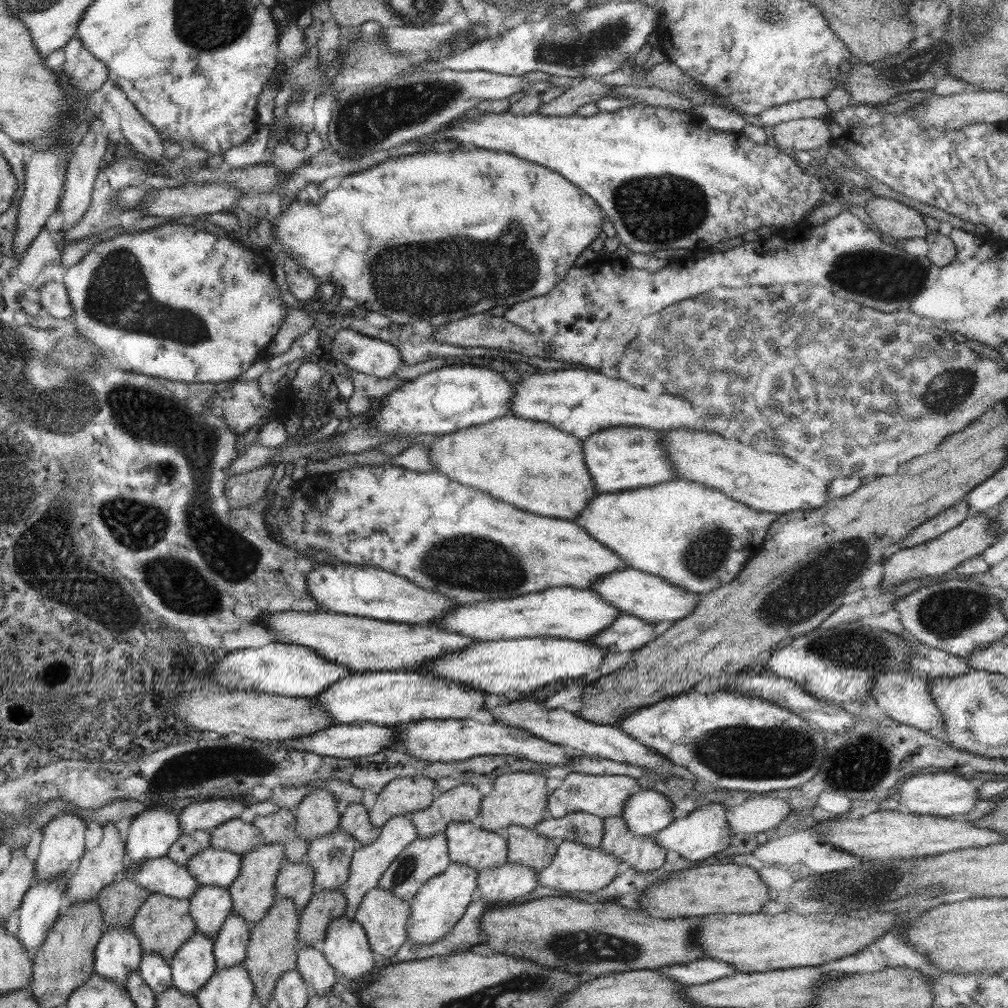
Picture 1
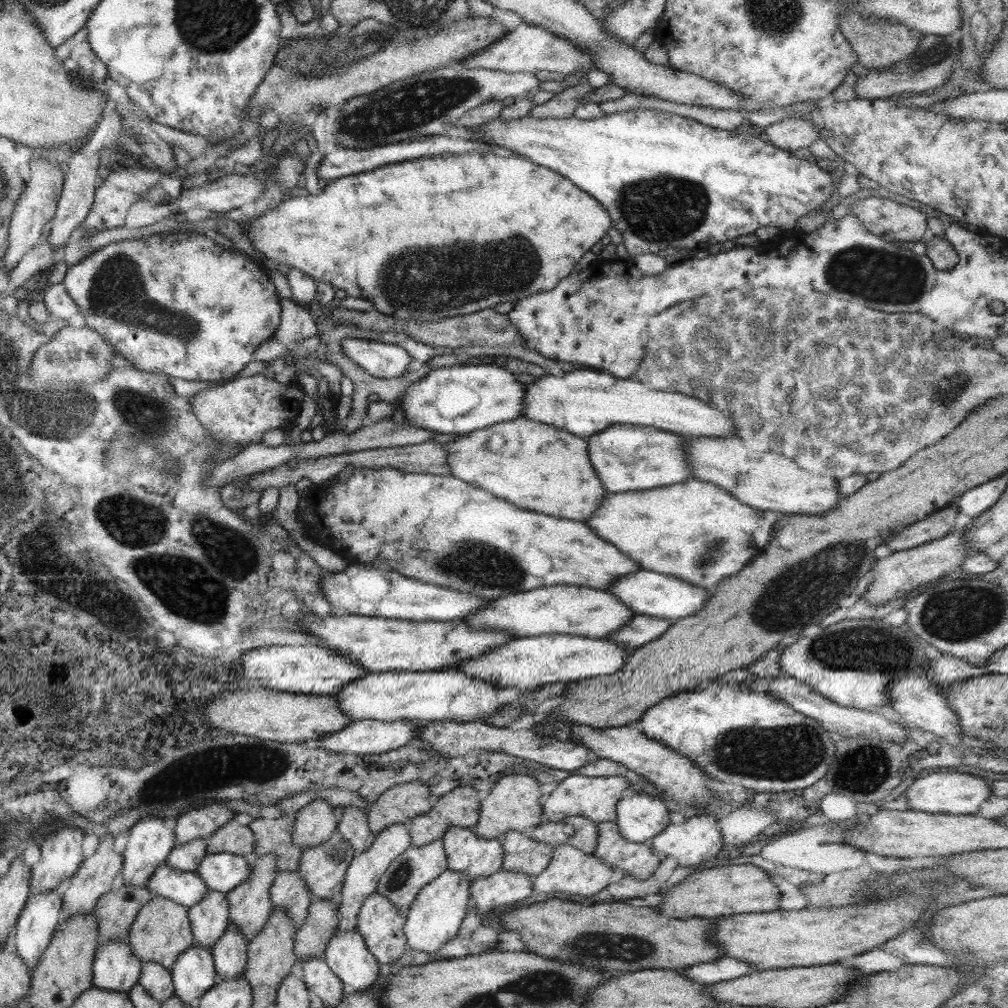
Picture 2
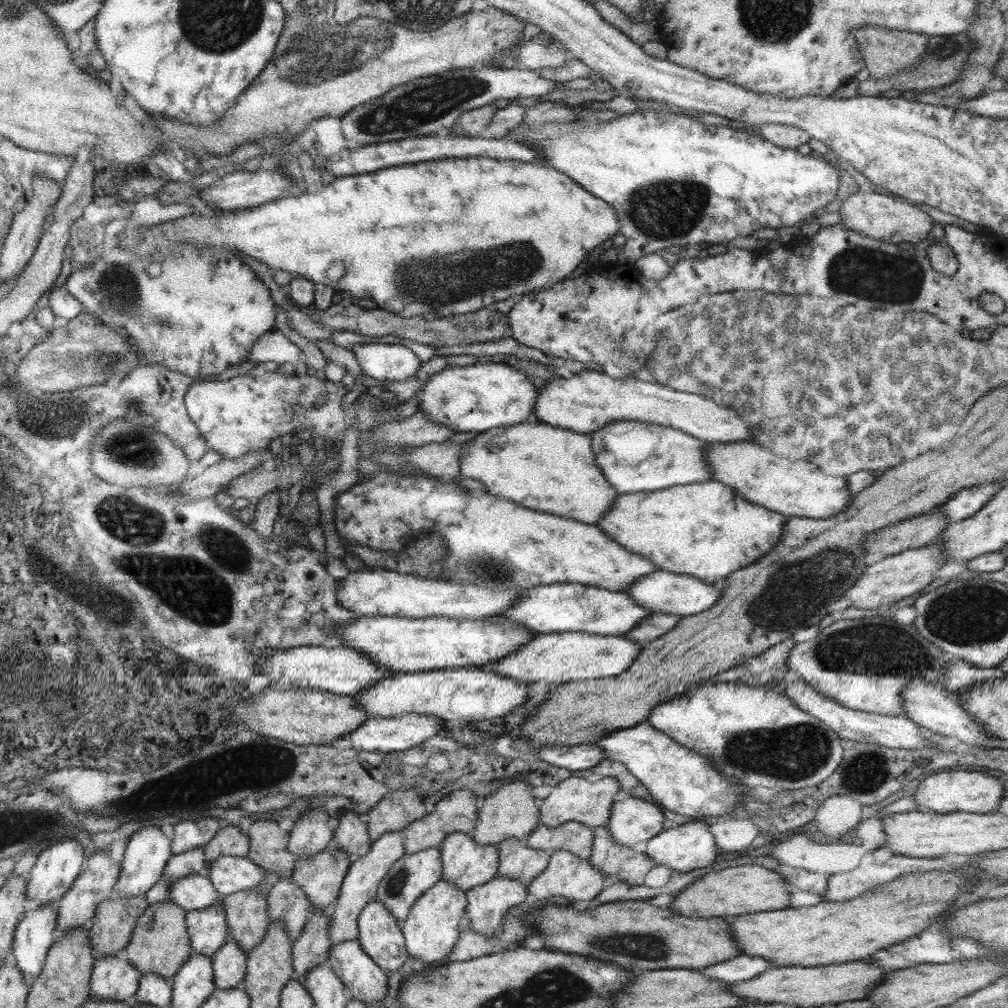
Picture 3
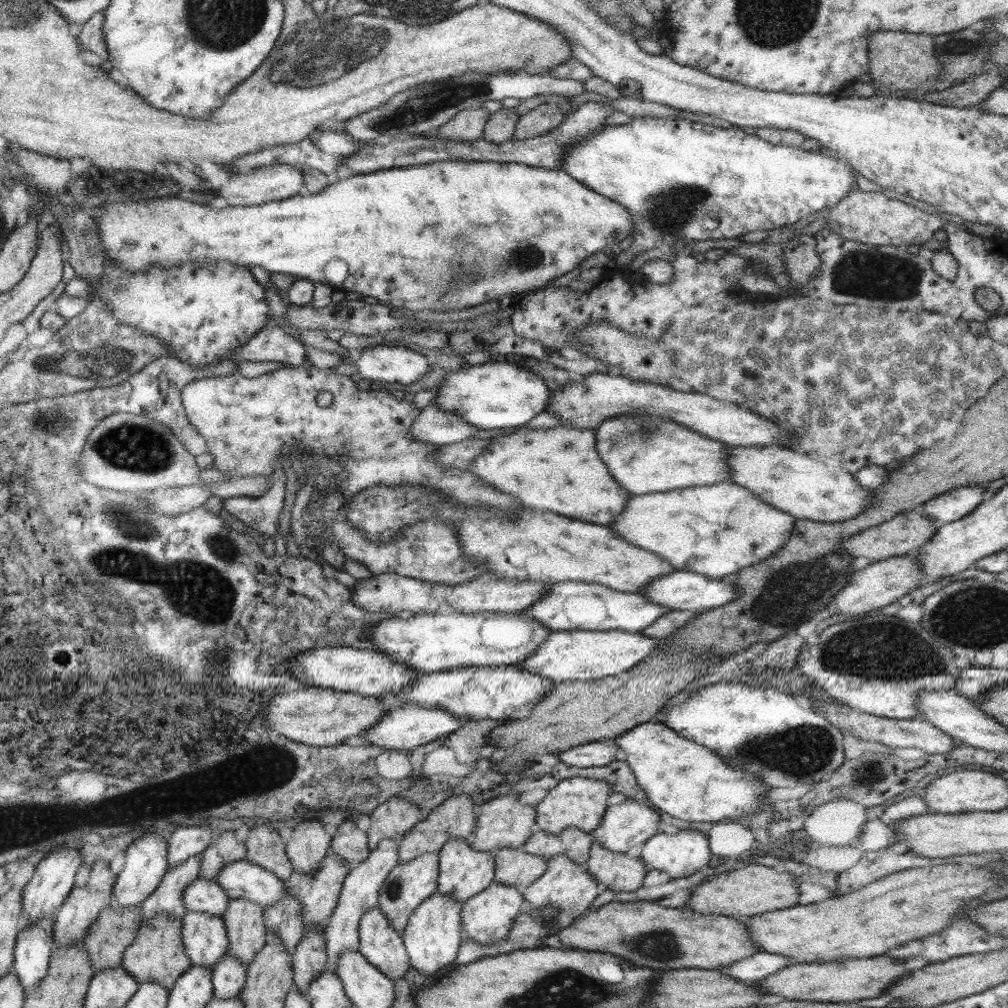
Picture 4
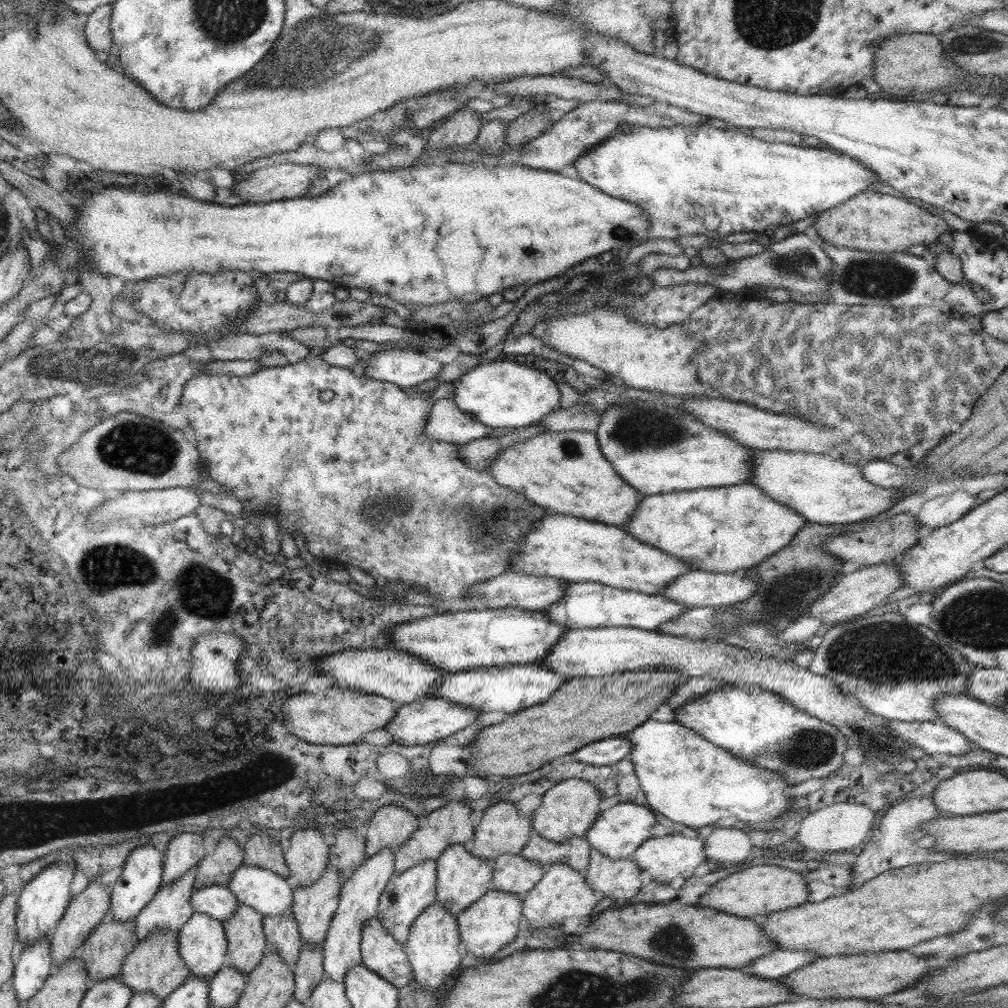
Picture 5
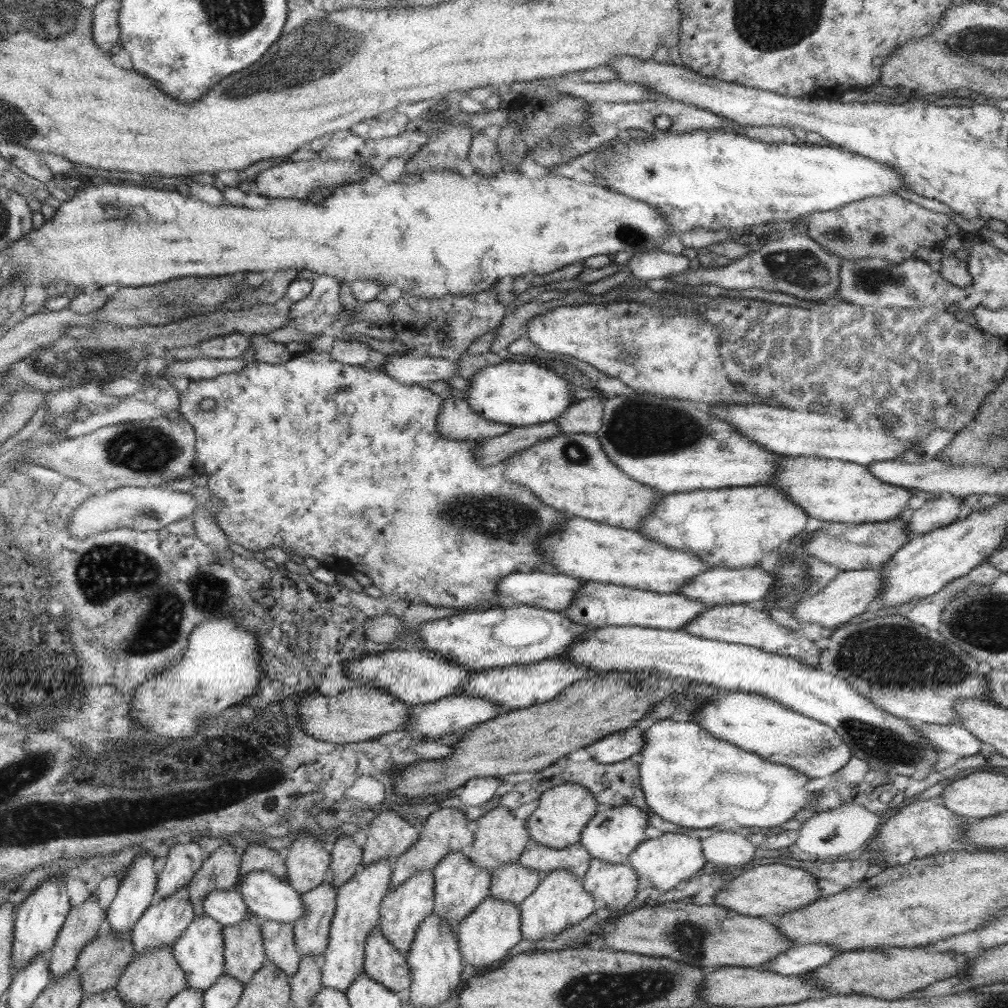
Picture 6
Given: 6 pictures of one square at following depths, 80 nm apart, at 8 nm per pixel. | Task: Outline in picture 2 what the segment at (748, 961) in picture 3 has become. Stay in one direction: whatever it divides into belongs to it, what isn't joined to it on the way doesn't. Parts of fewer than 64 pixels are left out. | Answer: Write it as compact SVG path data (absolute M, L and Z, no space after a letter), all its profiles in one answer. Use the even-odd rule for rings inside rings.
M722 957L710 962L700 963L698 966L684 968L682 975L702 985L712 985L726 980L734 980L756 971L752 965L735 958Z

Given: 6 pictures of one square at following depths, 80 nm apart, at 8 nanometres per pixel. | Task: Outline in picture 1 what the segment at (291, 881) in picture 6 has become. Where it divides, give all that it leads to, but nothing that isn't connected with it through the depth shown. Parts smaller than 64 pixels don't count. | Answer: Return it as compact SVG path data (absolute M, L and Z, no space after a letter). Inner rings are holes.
M316 789L304 796L298 809L293 812L296 834L310 842L317 836L334 832L341 821L336 809L337 802L336 797L325 789Z

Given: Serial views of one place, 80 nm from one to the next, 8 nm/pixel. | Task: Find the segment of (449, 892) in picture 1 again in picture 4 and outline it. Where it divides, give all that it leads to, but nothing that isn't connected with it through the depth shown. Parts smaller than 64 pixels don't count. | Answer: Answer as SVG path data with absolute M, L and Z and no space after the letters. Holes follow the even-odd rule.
M436 891L421 902L410 915L404 927L403 943L412 968L428 976L430 982L440 979L445 972L456 966L454 960L464 939L460 928L461 902Z

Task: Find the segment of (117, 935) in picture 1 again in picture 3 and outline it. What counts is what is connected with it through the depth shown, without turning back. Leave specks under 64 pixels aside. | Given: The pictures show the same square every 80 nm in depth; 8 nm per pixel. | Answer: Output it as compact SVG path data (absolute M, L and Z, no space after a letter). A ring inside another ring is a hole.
M123 955L95 959L91 972L90 1000L129 1002L139 988L140 971Z

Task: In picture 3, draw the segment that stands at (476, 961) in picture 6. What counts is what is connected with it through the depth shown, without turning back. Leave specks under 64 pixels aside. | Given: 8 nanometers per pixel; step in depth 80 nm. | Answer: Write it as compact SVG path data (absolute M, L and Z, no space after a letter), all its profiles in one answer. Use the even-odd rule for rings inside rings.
M496 876L492 880L465 892L466 920L478 932L489 937L502 932L502 920L511 907L526 900L529 895L526 884L519 880Z

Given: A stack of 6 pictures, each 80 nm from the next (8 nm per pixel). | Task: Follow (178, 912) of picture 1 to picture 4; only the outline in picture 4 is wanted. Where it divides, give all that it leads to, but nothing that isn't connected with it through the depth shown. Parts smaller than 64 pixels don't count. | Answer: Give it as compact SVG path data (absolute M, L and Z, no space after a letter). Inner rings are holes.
M158 913L152 918L142 920L134 942L125 948L121 962L121 967L136 984L158 984L166 992L174 987L178 978L190 966L182 938L182 922L166 913Z

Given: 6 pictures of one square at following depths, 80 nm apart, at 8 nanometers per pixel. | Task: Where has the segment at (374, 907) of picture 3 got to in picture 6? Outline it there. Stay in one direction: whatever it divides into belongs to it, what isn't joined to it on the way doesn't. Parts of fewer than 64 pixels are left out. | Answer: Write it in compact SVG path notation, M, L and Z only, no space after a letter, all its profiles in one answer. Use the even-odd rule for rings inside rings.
M379 928L366 937L364 954L363 973L390 992L404 996L412 983L410 968L405 956L388 942Z

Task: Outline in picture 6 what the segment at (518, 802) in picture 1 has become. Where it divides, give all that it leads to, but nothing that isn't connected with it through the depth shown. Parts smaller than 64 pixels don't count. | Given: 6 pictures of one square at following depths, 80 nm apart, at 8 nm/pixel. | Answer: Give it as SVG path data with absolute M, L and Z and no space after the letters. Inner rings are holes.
M499 806L489 810L476 821L472 844L461 853L478 868L492 872L506 863L518 863L520 855L531 841L525 821L516 818L505 806Z

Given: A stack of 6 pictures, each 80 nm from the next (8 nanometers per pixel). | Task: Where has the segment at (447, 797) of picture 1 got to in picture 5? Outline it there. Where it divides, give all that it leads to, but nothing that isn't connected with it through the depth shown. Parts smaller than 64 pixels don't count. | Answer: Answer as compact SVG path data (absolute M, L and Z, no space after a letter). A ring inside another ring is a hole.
M449 800L444 806L427 813L424 826L419 826L410 835L410 838L393 852L395 873L398 874L403 870L408 870L411 866L426 859L436 860L447 846L456 843L464 845L470 842L473 839L475 829L470 819L471 811L466 800Z

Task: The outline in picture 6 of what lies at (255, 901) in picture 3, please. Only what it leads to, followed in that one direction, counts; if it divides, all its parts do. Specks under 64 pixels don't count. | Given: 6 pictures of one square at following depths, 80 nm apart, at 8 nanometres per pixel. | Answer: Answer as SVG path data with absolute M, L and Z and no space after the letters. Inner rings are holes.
M252 913L242 923L222 928L225 975L245 987L262 966L267 954L263 945L259 919Z

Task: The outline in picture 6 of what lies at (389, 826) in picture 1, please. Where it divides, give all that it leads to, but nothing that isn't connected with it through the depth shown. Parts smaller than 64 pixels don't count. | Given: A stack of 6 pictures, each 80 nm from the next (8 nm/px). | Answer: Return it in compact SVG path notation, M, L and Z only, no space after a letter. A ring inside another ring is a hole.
M380 859L371 862L363 867L350 880L341 884L335 889L336 908L329 926L329 941L320 962L322 974L322 988L334 988L342 994L346 994L350 984L360 978L364 972L364 947L366 937L374 930L378 929L380 911L379 906L382 899L387 895L391 886L392 861Z

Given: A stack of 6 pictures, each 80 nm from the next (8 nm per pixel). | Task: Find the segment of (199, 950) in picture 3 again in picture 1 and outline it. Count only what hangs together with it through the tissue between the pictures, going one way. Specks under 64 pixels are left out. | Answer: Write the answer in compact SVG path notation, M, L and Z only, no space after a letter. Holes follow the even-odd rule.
M200 885L189 898L189 911L196 921L197 931L214 940L227 916L233 912L233 902L228 889Z

